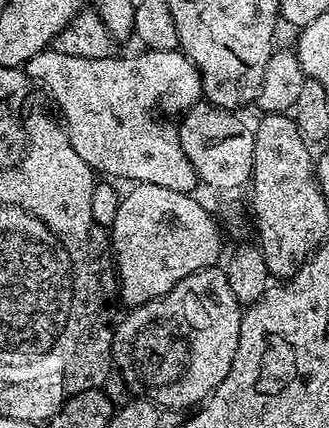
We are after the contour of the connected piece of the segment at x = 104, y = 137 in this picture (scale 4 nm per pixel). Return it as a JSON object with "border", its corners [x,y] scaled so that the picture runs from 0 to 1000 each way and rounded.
{"border":[[[143,114],[85,140],[73,164],[94,187],[128,185],[137,220],[152,220],[176,248],[173,266],[195,280],[219,348],[289,402],[313,400],[313,411],[350,421],[407,418],[395,423],[410,430],[459,428],[587,449],[608,421],[584,376],[547,348],[541,292],[553,271],[617,229],[614,173],[550,117],[444,114],[429,124],[398,138],[271,138]]]}

